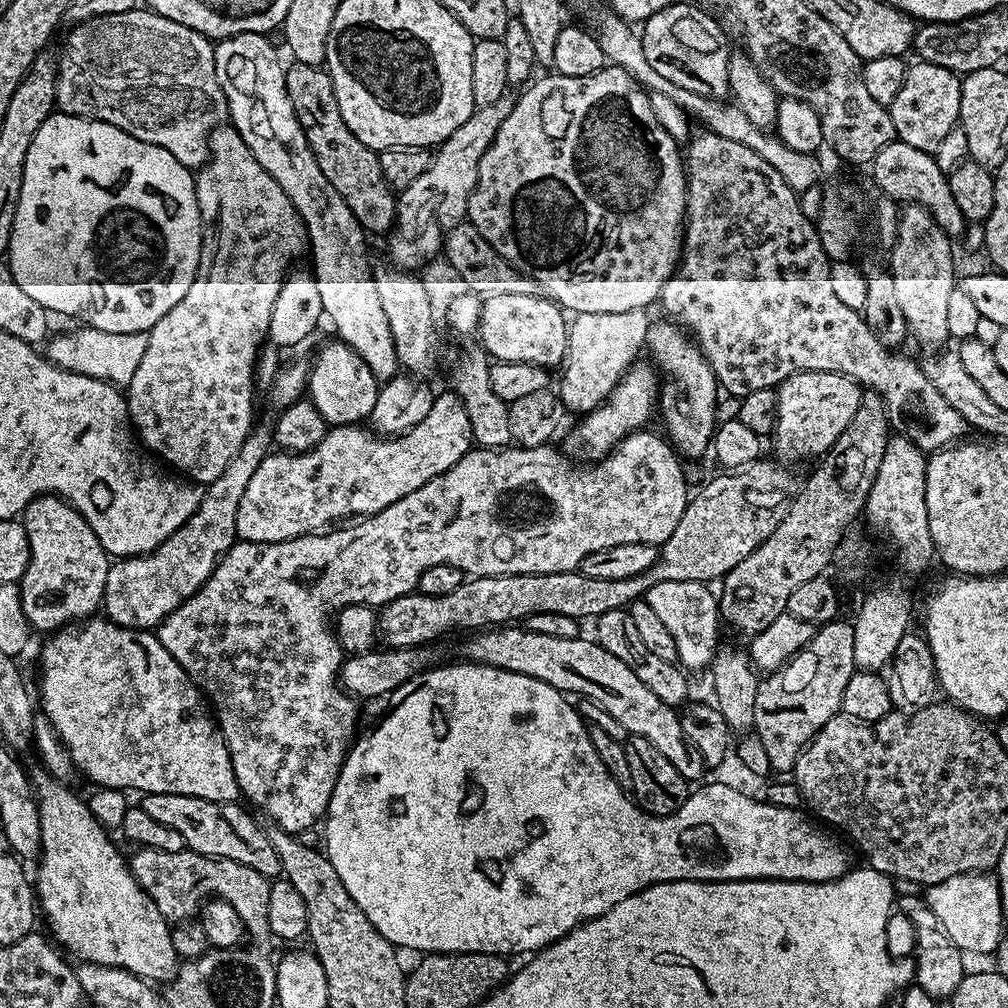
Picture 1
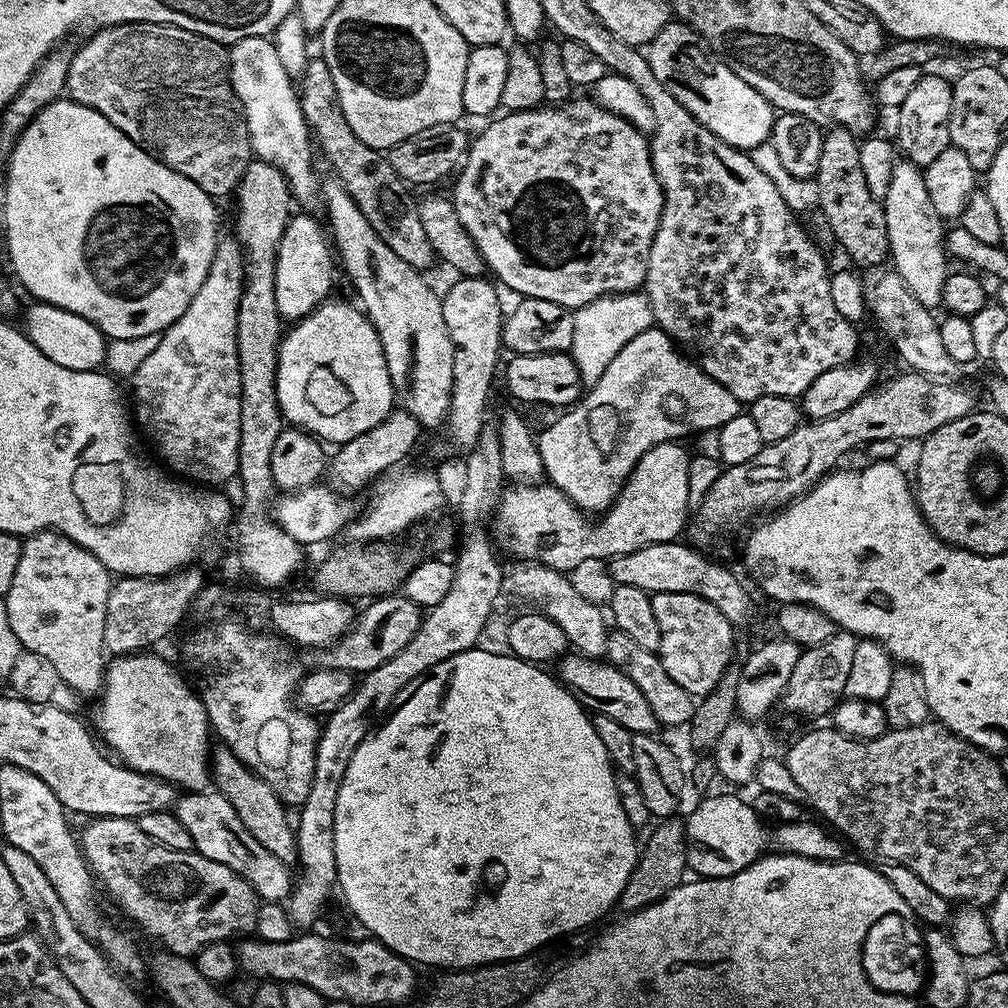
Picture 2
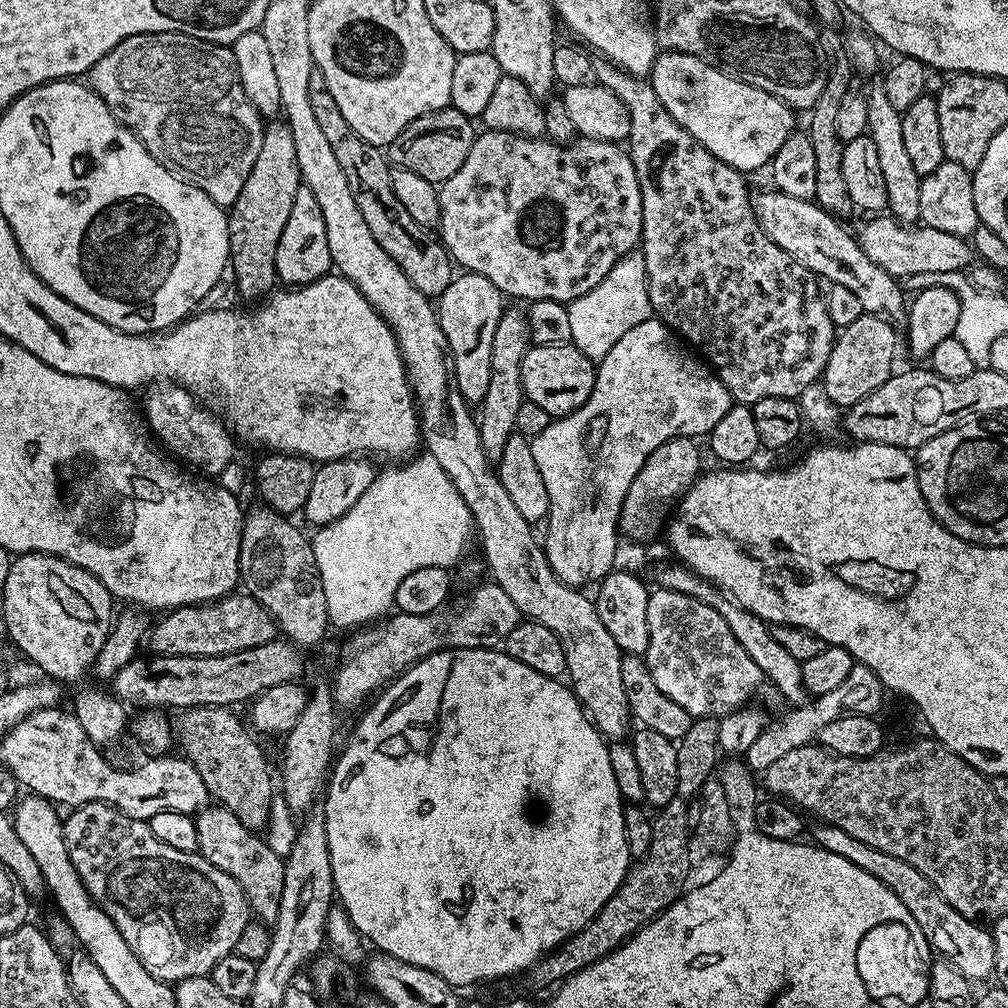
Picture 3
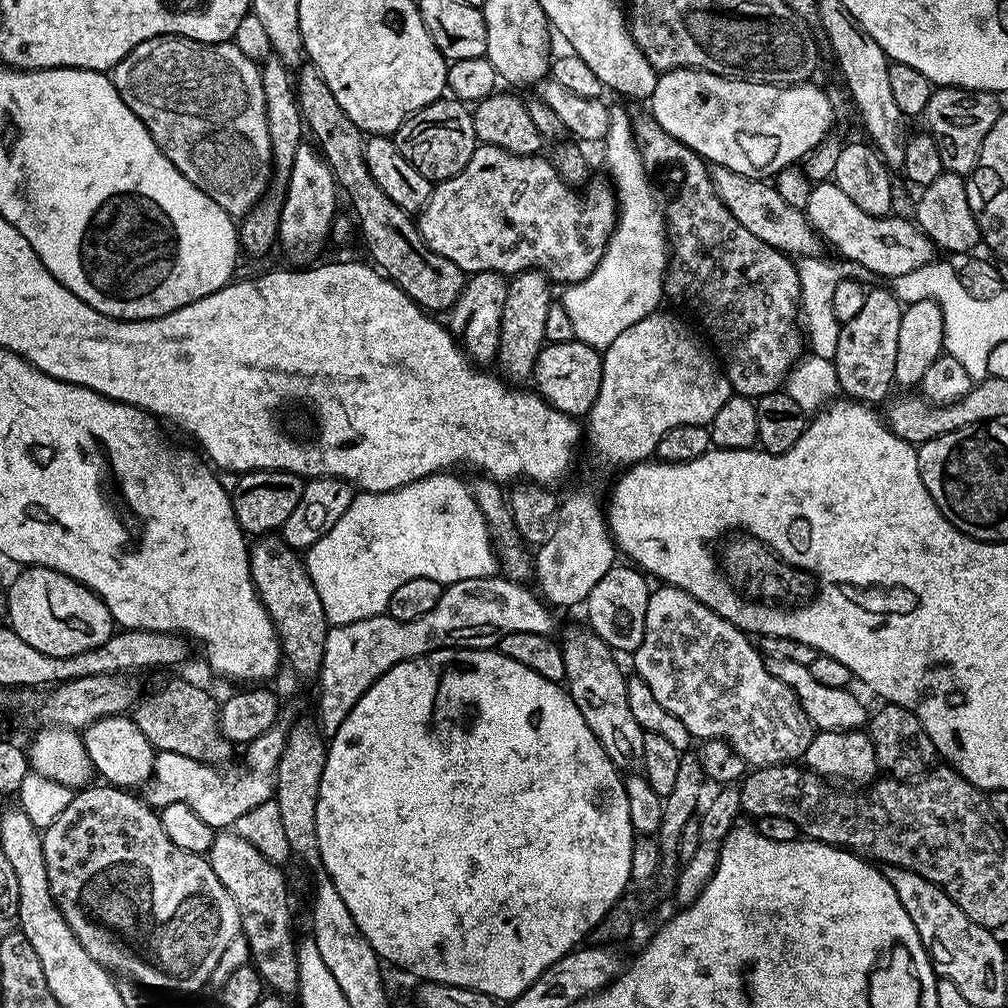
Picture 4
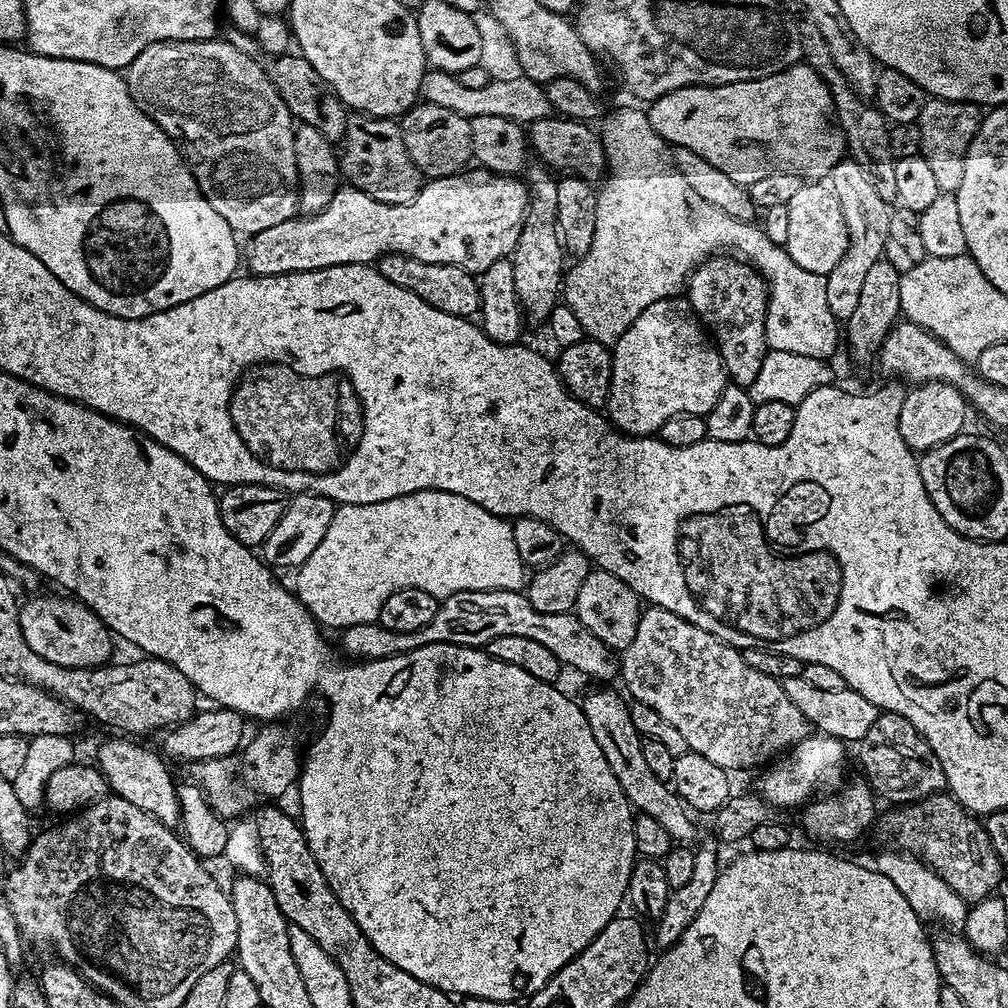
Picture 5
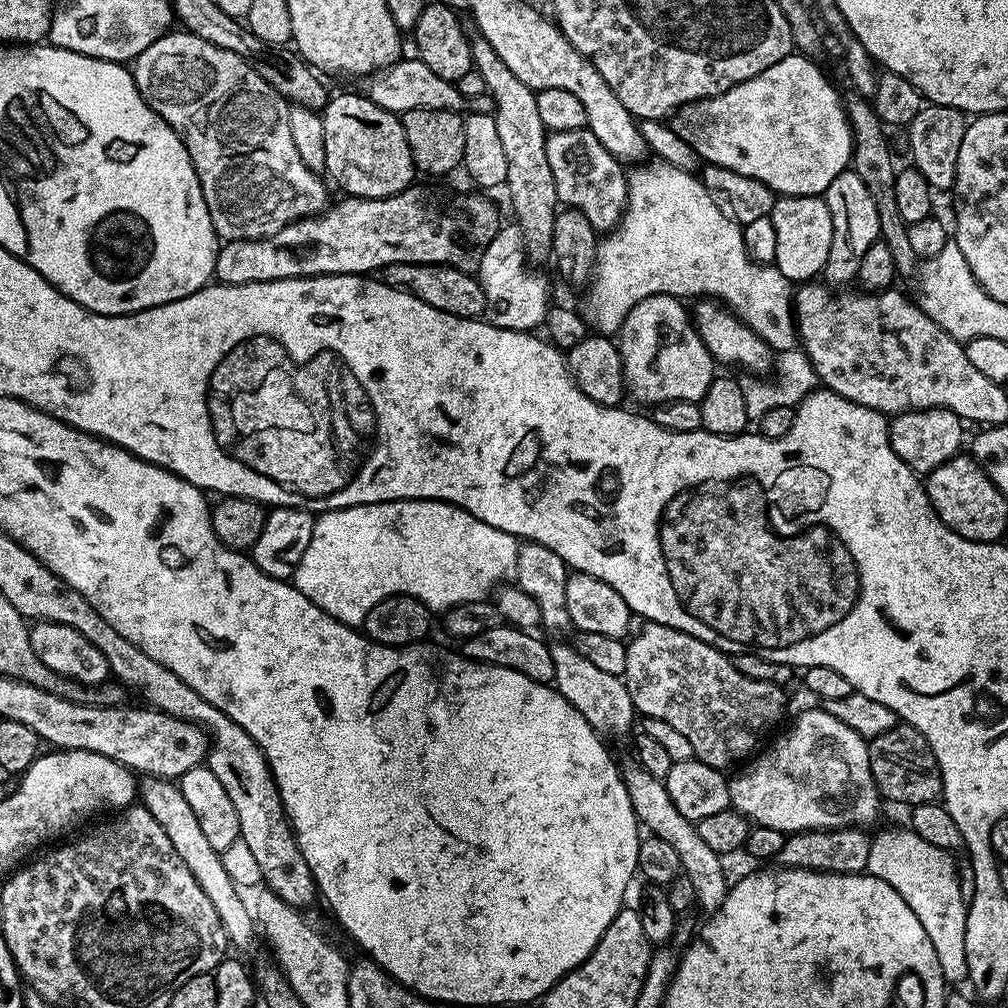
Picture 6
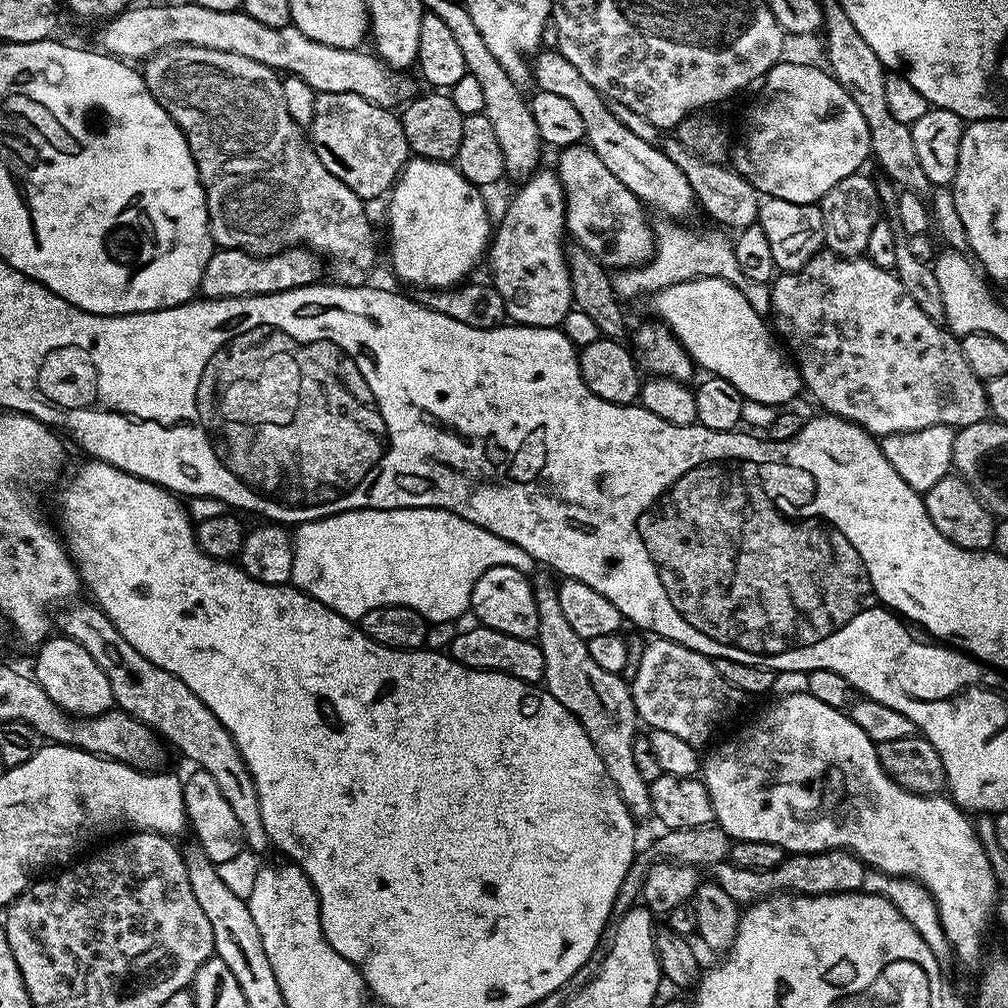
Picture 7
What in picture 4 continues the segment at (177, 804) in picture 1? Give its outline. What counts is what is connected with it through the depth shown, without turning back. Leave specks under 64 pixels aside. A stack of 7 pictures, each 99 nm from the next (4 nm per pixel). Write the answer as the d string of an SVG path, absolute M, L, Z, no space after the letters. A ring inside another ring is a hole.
M220 830L213 835L206 859L214 874L218 874L218 882L222 882L226 890L230 890L230 898L234 898L238 906L240 931L250 946L252 967L258 970L265 985L273 993L285 998L291 997L298 989L298 958L296 957L298 944L295 939L292 941L292 908L288 905L288 886L284 882L283 874L280 873L281 869L267 860L246 838L240 837L233 830Z

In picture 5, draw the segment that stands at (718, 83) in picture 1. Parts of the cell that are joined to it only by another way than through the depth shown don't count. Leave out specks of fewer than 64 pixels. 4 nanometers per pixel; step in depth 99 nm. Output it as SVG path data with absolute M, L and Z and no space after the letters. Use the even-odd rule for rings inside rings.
M803 62L761 80L679 88L651 101L647 114L665 142L694 150L741 186L780 172L828 174L846 152L828 87Z

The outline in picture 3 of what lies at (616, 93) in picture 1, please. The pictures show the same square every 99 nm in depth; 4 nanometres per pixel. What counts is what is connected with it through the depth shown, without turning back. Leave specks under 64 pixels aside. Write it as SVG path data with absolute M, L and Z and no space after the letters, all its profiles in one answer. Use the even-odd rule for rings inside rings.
M484 130L477 135L475 142L470 146L470 154L466 154L466 162L462 162L462 170L454 174L449 180L439 185L440 222L438 225L438 239L443 244L448 255L452 257L461 269L477 272L480 276L490 278L494 286L504 293L505 297L517 296L520 302L534 300L558 300L571 302L582 298L612 267L628 255L640 244L642 234L642 194L636 171L632 165L629 149L623 143L614 140L595 140L589 136L580 136L568 144L555 144L547 138L533 138L531 136L515 136L509 132L494 132Z

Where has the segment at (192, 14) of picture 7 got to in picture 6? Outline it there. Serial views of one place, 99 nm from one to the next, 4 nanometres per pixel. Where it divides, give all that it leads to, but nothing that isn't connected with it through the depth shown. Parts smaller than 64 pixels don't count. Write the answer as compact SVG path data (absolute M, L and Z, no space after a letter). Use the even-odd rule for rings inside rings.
M401 58L396 63L391 64L373 75L367 81L368 89L366 95L369 100L373 100L378 106L382 106L387 112L403 114L410 110L446 110L447 112L463 113L465 108L468 112L487 112L493 111L494 105L492 97L485 94L483 96L466 97L459 92L453 81L446 78L438 78L426 62L418 58ZM464 104L468 104L464 108Z

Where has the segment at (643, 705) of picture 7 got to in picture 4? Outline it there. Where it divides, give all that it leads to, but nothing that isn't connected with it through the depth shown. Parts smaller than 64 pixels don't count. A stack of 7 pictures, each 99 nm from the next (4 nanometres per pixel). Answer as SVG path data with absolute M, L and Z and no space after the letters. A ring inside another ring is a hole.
M660 586L648 597L646 634L642 646L638 646L634 653L634 672L646 682L646 686L650 686L654 698L658 698L658 702L666 706L666 710L670 710L670 714L674 714L674 718L678 718L697 741L724 740L748 766L799 761L806 754L806 746L810 746L814 726L806 710L802 710L794 690L768 672L759 647L748 640L751 639L730 621L681 588Z

